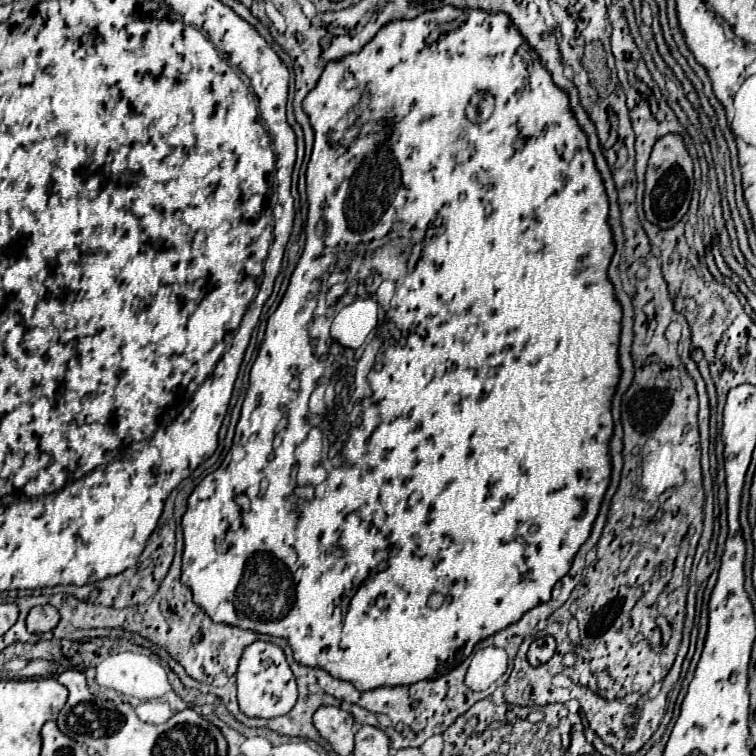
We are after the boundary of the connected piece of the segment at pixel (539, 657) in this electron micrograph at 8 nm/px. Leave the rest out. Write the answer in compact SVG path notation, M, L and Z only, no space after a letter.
M538 637L538 639L534 639L534 643L528 649L528 663L532 667L540 667L552 659L554 651L556 651L554 637Z

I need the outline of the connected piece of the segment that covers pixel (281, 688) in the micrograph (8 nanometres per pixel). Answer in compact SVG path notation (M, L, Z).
M254 641L246 647L240 665L238 665L238 703L240 711L248 717L282 717L286 715L296 703L296 681L284 657L284 651L266 641Z

